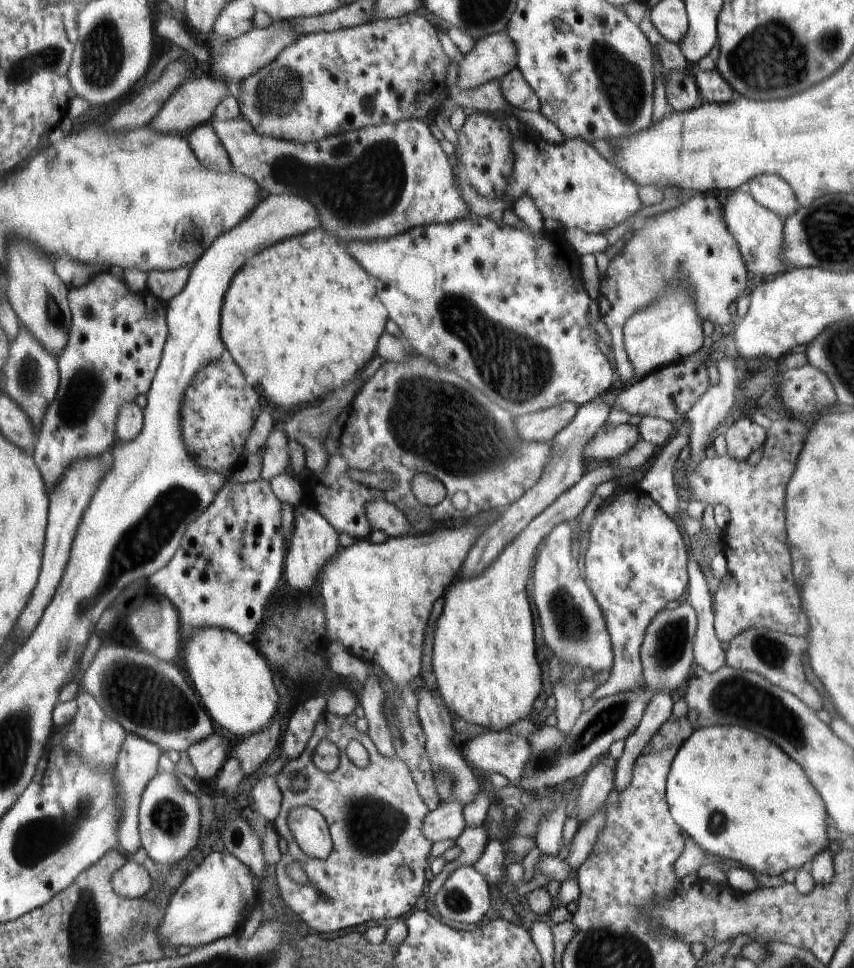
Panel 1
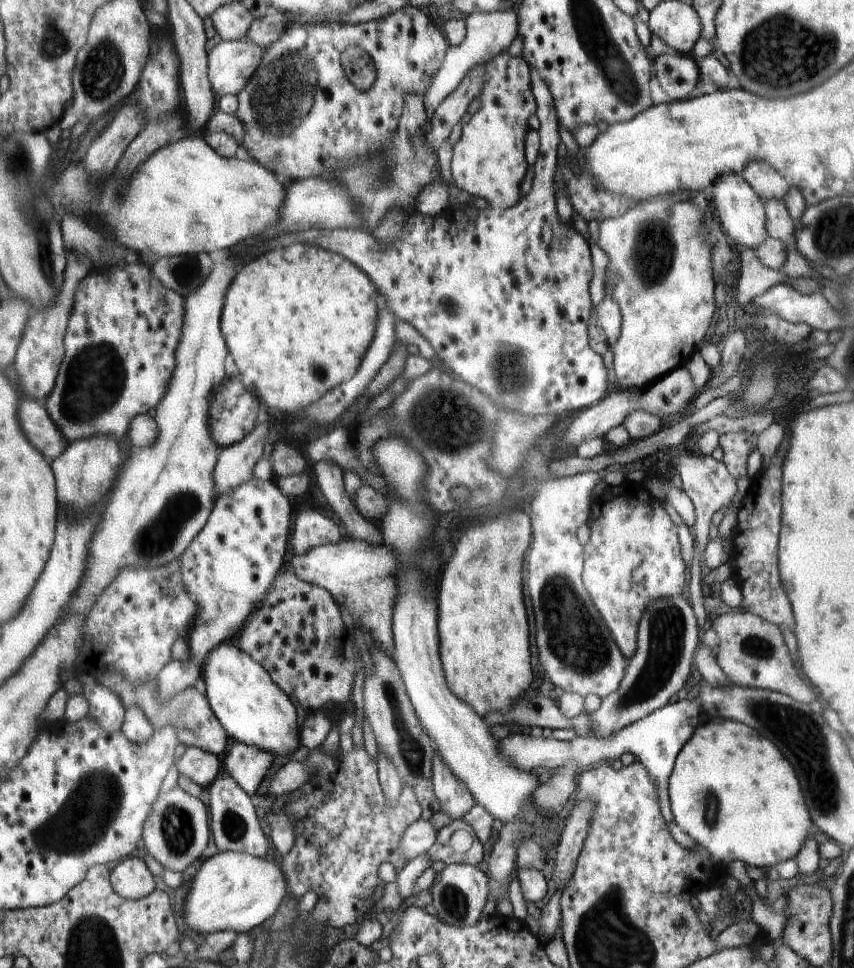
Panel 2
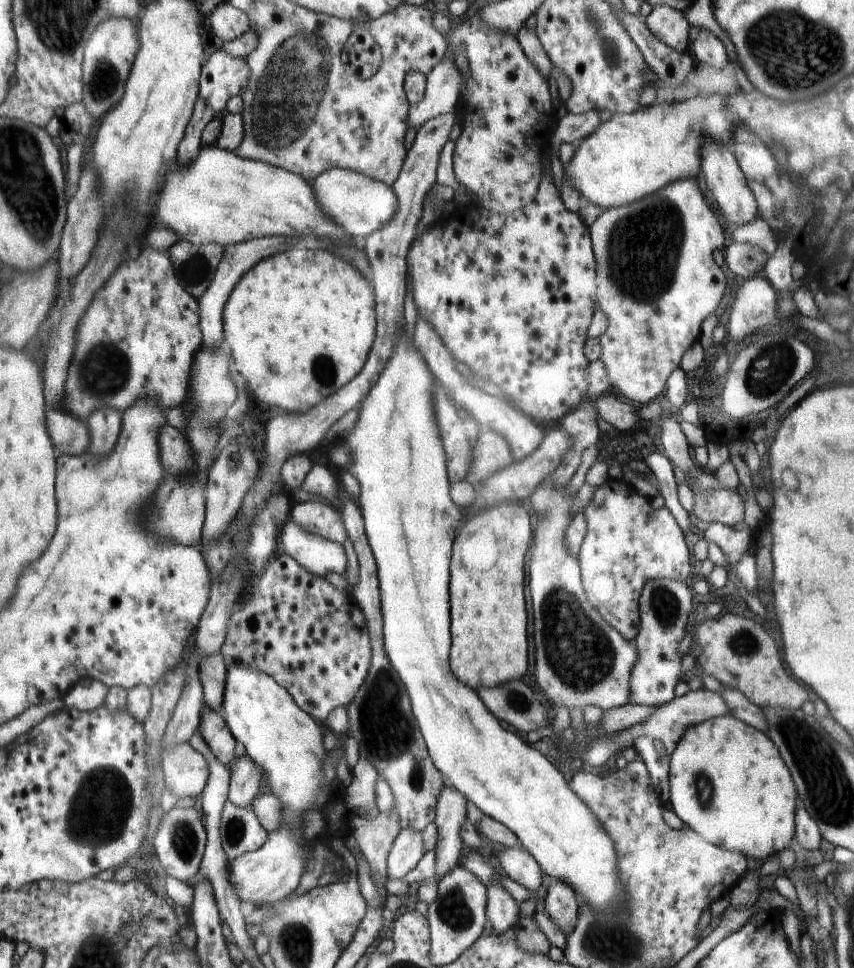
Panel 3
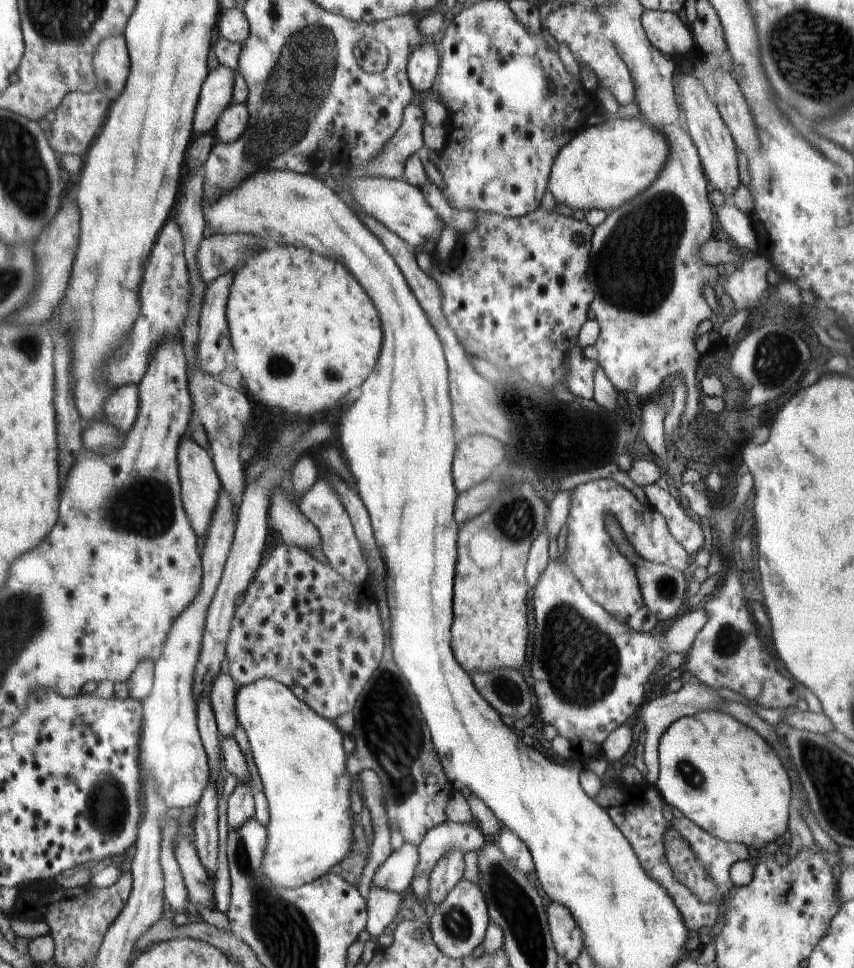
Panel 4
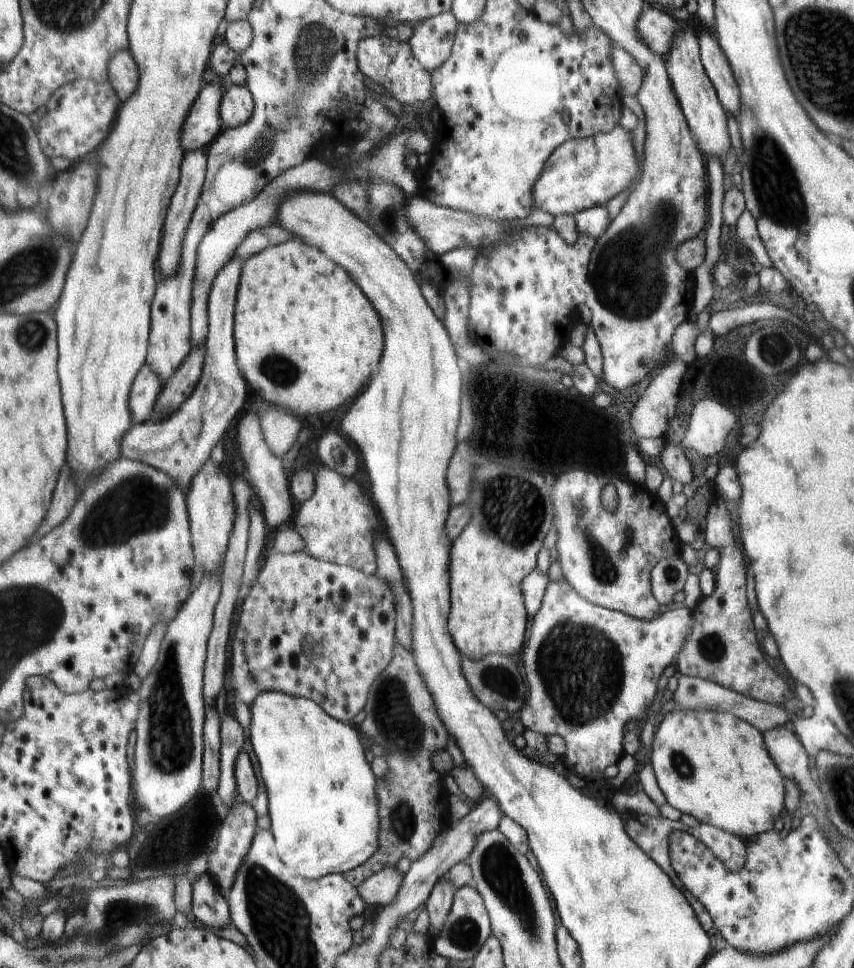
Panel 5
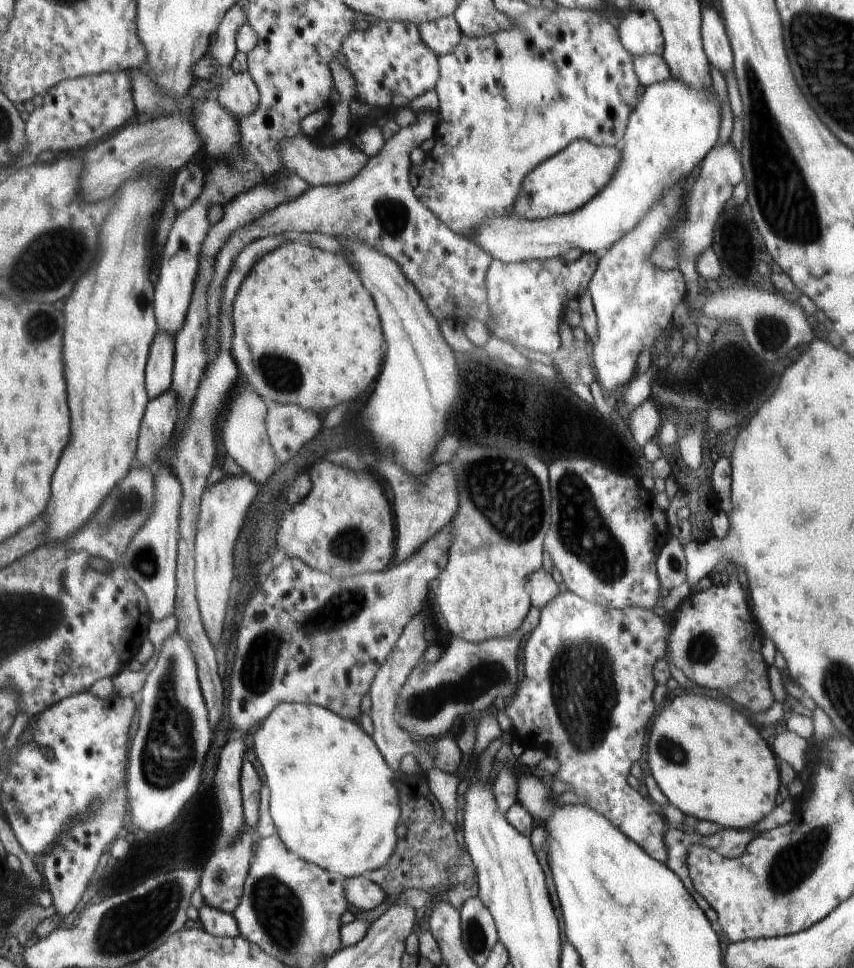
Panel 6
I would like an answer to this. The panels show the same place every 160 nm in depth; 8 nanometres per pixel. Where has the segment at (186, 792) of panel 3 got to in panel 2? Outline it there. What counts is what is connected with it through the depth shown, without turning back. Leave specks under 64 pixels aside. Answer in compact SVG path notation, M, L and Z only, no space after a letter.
M188 747L175 763L179 774L203 789L209 788L222 771L222 757L198 747Z

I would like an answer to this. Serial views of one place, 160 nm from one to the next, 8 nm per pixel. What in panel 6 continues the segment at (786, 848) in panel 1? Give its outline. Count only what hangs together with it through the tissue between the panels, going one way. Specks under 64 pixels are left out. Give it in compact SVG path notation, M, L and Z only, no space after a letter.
M702 694L676 696L670 706L658 714L648 740L650 772L668 802L691 821L708 820L720 828L755 829L772 812L772 808L777 806L776 796L781 783L777 761L756 726L744 714Z

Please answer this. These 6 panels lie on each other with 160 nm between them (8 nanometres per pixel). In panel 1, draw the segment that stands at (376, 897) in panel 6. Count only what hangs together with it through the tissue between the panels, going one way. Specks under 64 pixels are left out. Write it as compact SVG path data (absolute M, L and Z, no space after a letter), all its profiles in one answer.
M454 798L441 802L426 818L424 834L432 842L448 840L448 838L456 840L467 827L463 817L464 807L462 801Z

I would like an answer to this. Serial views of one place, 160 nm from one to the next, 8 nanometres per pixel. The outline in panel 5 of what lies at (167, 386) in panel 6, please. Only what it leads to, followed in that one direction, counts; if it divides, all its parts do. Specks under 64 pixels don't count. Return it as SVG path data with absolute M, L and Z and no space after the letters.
M145 364L136 378L136 386L132 386L132 402L128 402L132 406L132 422L142 424L152 418L161 390L157 374Z

